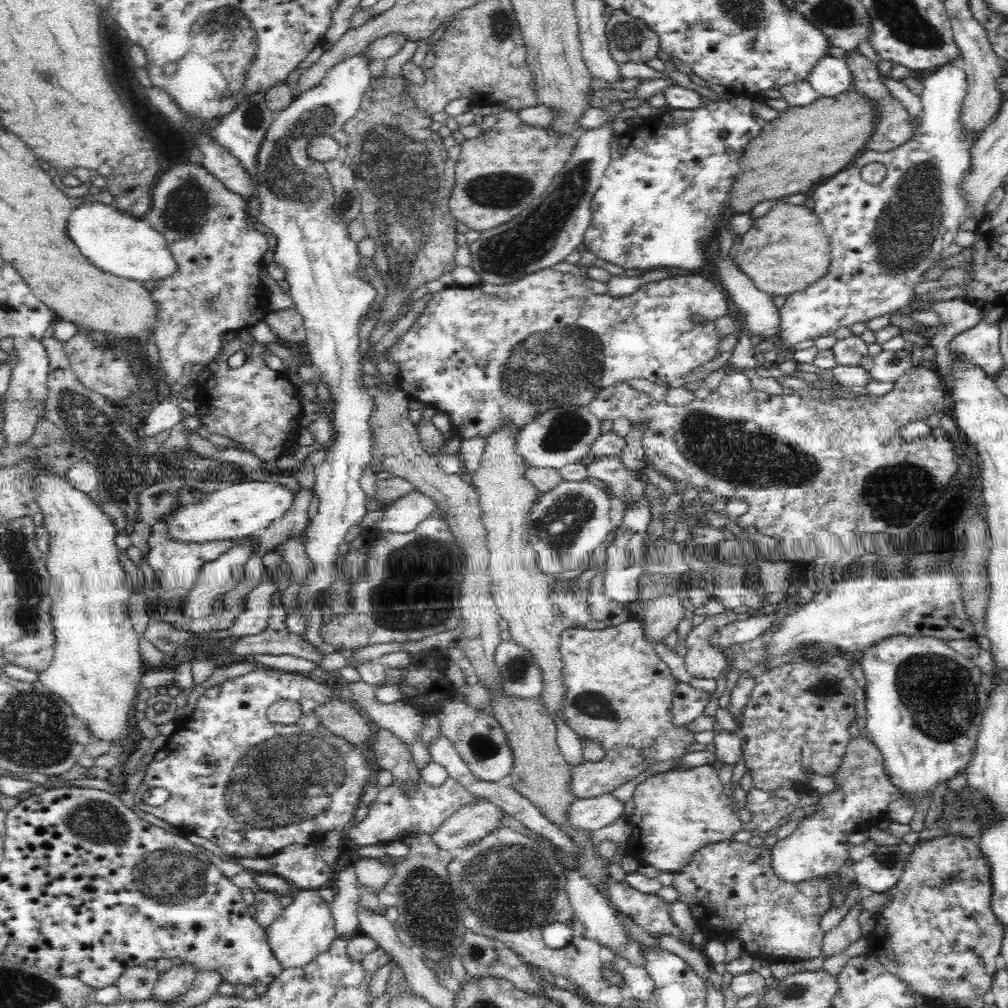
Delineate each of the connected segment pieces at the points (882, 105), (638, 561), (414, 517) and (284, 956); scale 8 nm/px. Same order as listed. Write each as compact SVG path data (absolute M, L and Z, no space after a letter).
M856 48L846 51L844 62L850 69L850 75L852 75L852 91L862 95L866 101L870 101L872 111L874 111L874 118L872 118L873 132L867 139L865 150L889 152L909 142L915 132L914 127L910 124L910 115L908 115L908 111L904 109L902 103L894 98L888 88L882 84L876 64L870 62L866 56L862 56Z
M640 501L625 508L623 521L616 532L614 542L607 548L607 567L603 576L603 593L610 600L629 604L638 600L639 576L644 566L644 535L650 524L650 503Z
M416 490L399 497L383 511L367 512L359 527L362 532L377 529L406 534L412 532L435 509L434 503Z
M297 890L292 897L293 901L284 907L279 917L265 929L268 944L276 961L282 965L282 970L306 966L320 953L326 952L330 943L336 939L330 907L320 898L318 890Z

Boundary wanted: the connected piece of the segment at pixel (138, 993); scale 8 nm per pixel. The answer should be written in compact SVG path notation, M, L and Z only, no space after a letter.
M144 965L129 968L115 982L119 988L120 1000L138 1002L150 999L150 994L158 980L159 973L155 968L149 969Z

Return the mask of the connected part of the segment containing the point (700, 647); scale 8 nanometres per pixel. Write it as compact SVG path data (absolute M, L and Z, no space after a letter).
M722 608L722 614L704 620L687 636L685 666L693 679L716 680L725 669L725 657L711 648L709 641L717 631L735 622L736 615L734 610Z

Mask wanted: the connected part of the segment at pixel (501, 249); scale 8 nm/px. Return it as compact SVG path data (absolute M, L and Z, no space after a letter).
M612 123L602 125L595 129L588 129L577 140L573 148L571 158L566 162L562 171L554 176L550 187L538 196L521 214L518 214L496 226L496 228L480 232L478 238L471 243L470 257L471 267L476 271L479 283L492 285L510 284L523 280L526 276L534 274L544 268L550 268L554 264L563 262L568 254L576 251L576 248L583 243L583 234L586 232L591 221L591 203L605 171L611 162L611 142L614 132Z

